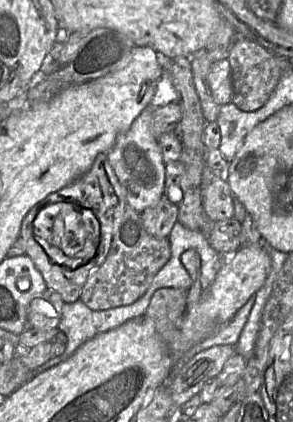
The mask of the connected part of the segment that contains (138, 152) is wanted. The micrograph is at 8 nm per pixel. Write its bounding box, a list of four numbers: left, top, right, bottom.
[106,71,178,213]

